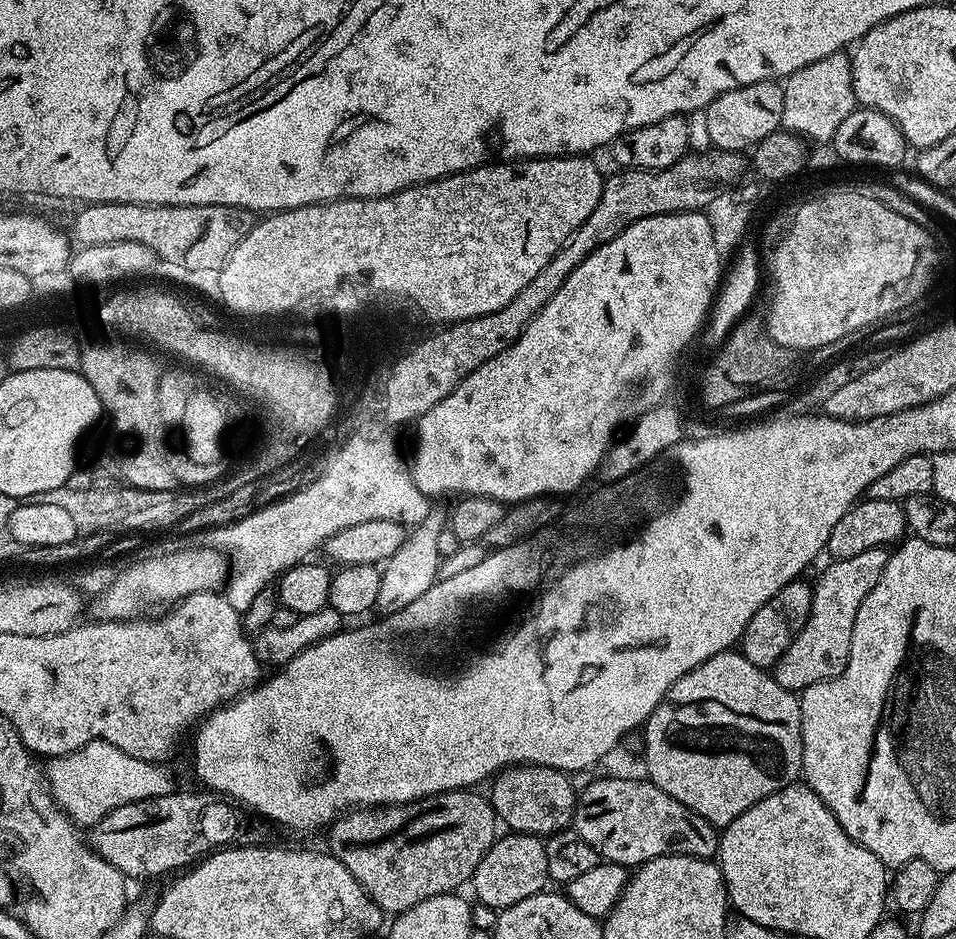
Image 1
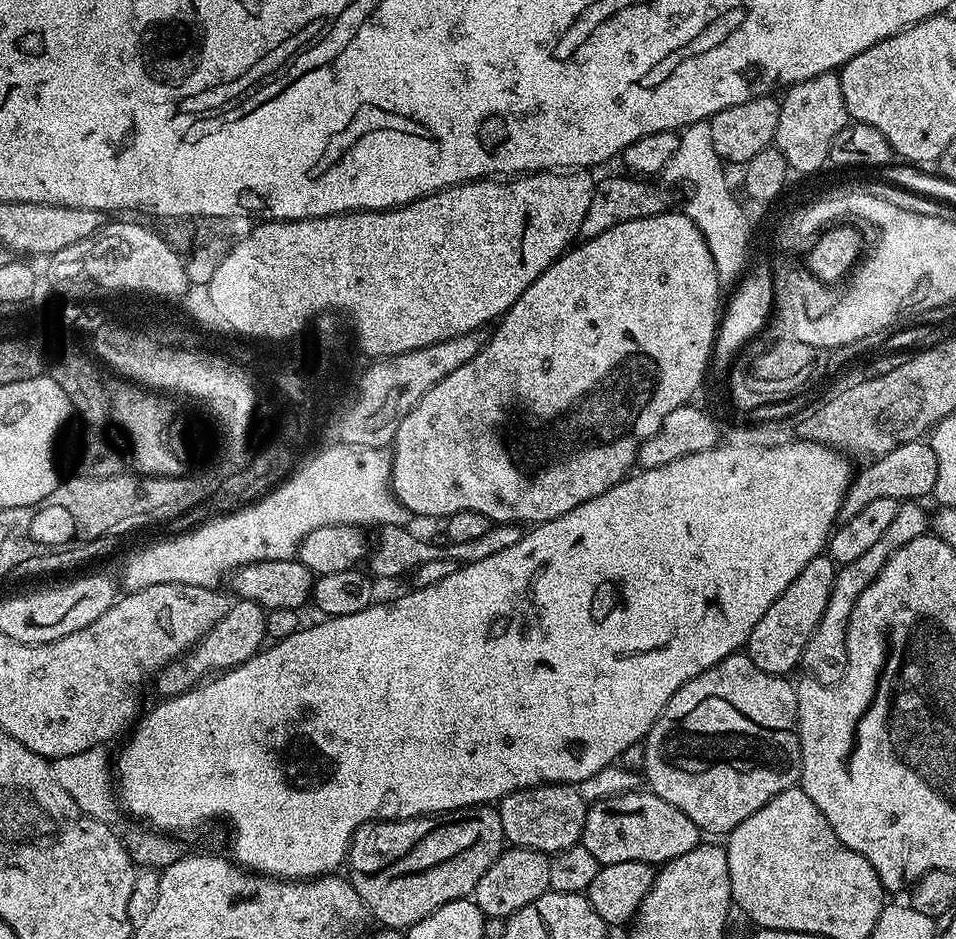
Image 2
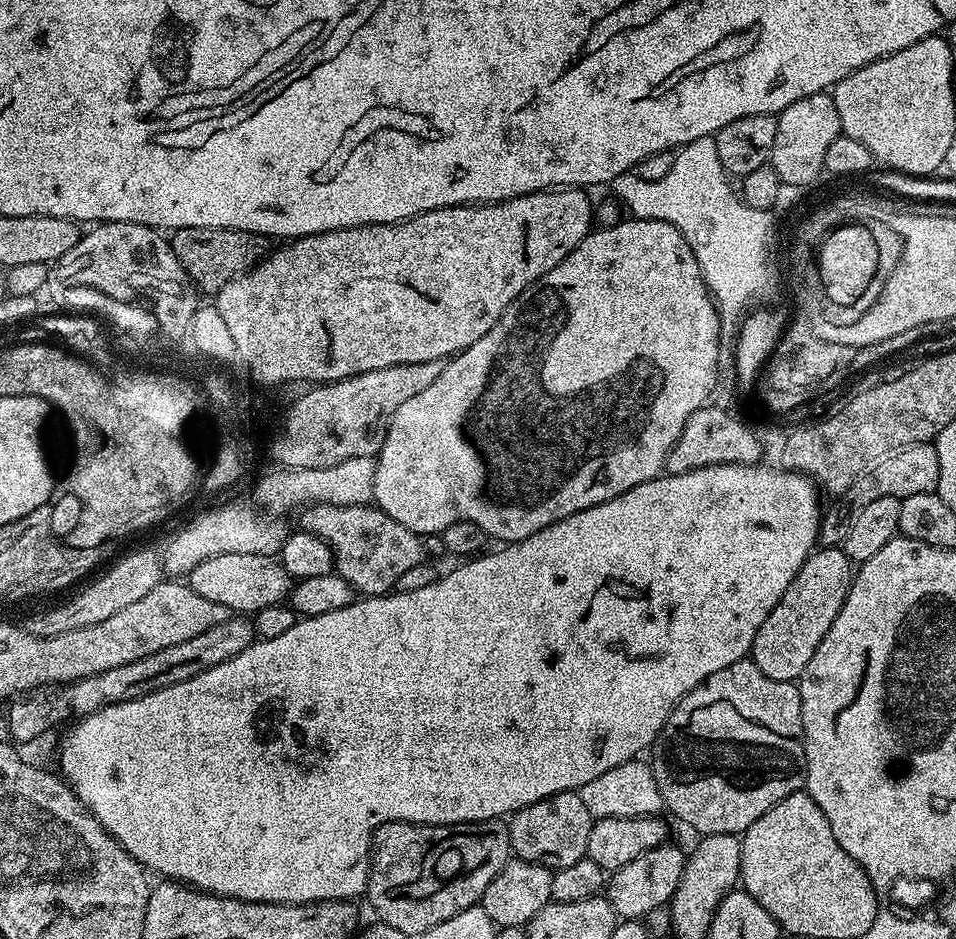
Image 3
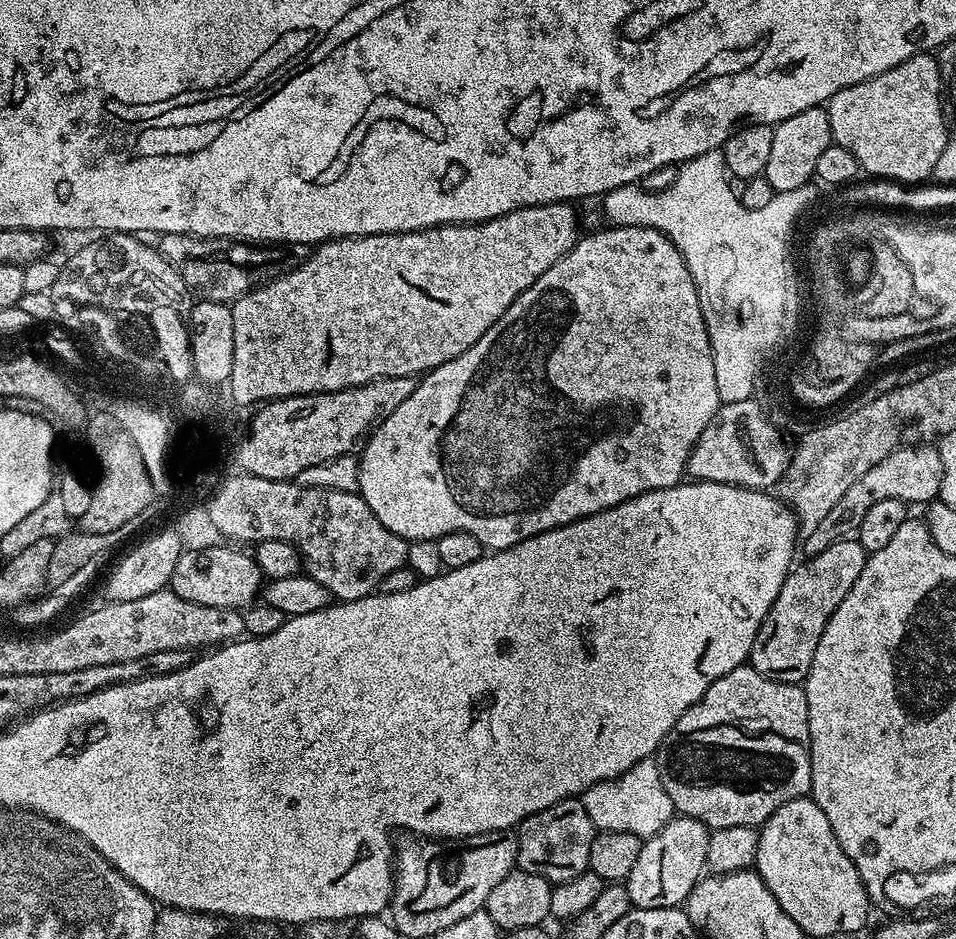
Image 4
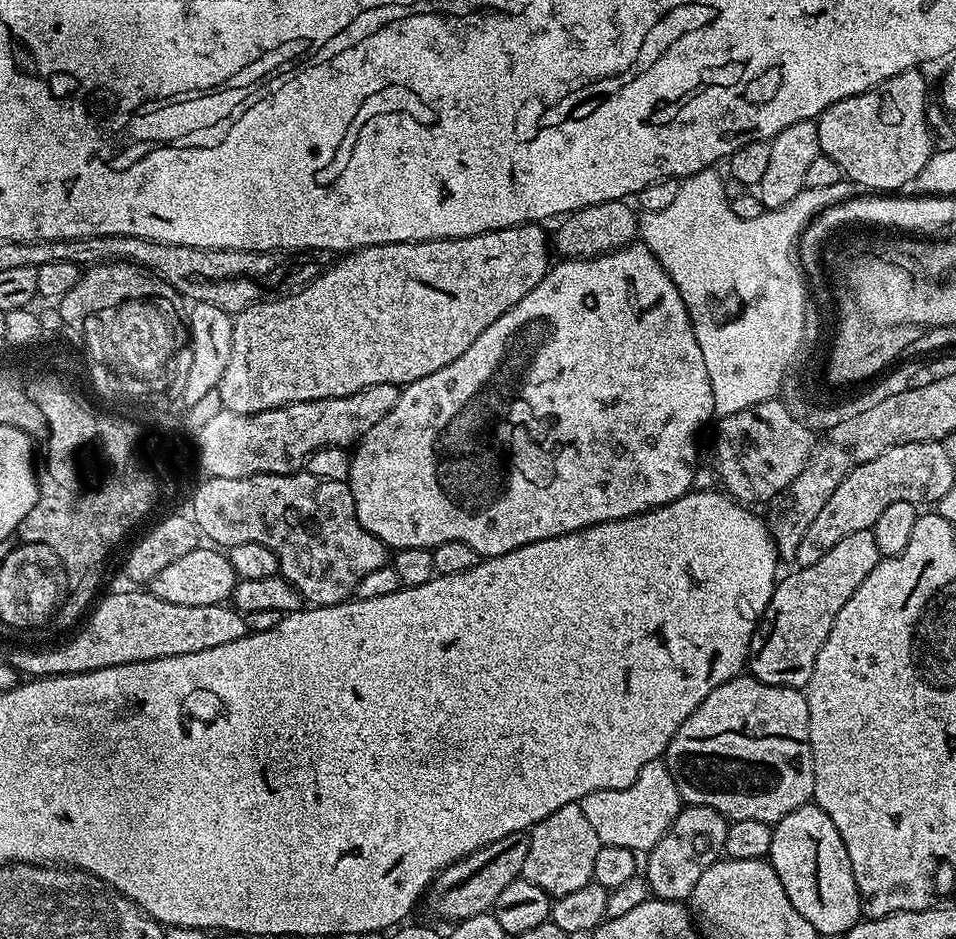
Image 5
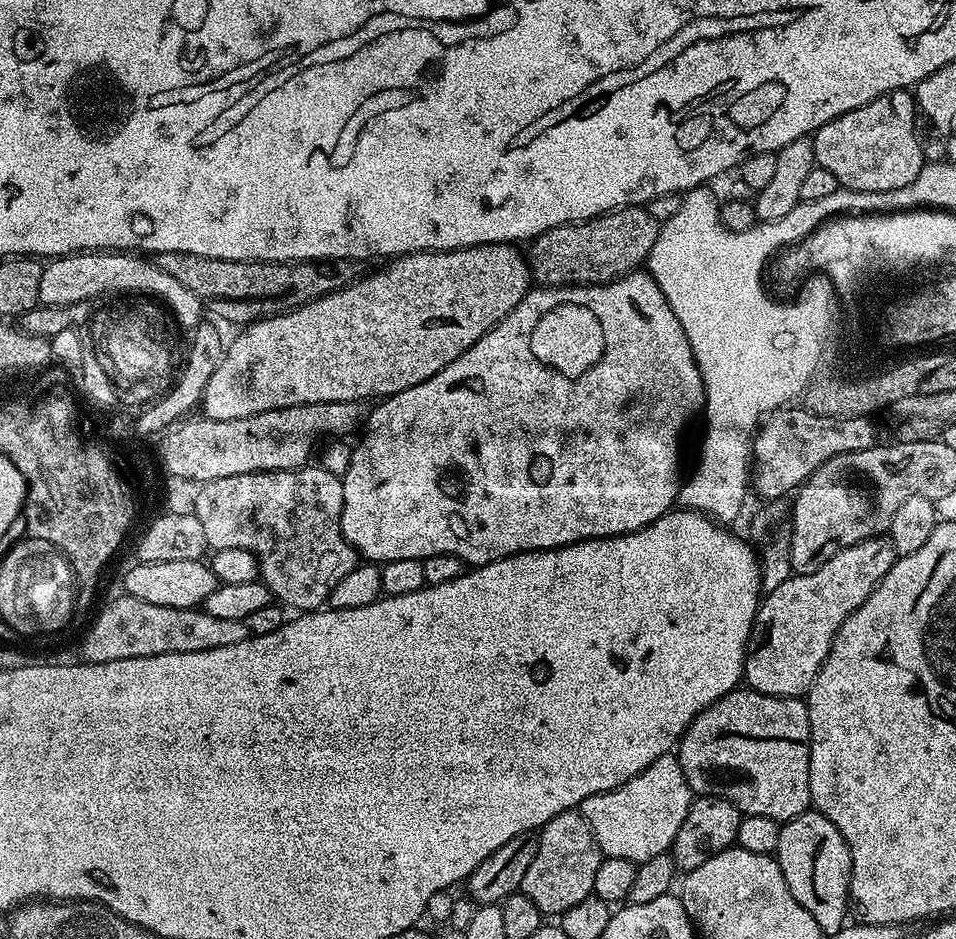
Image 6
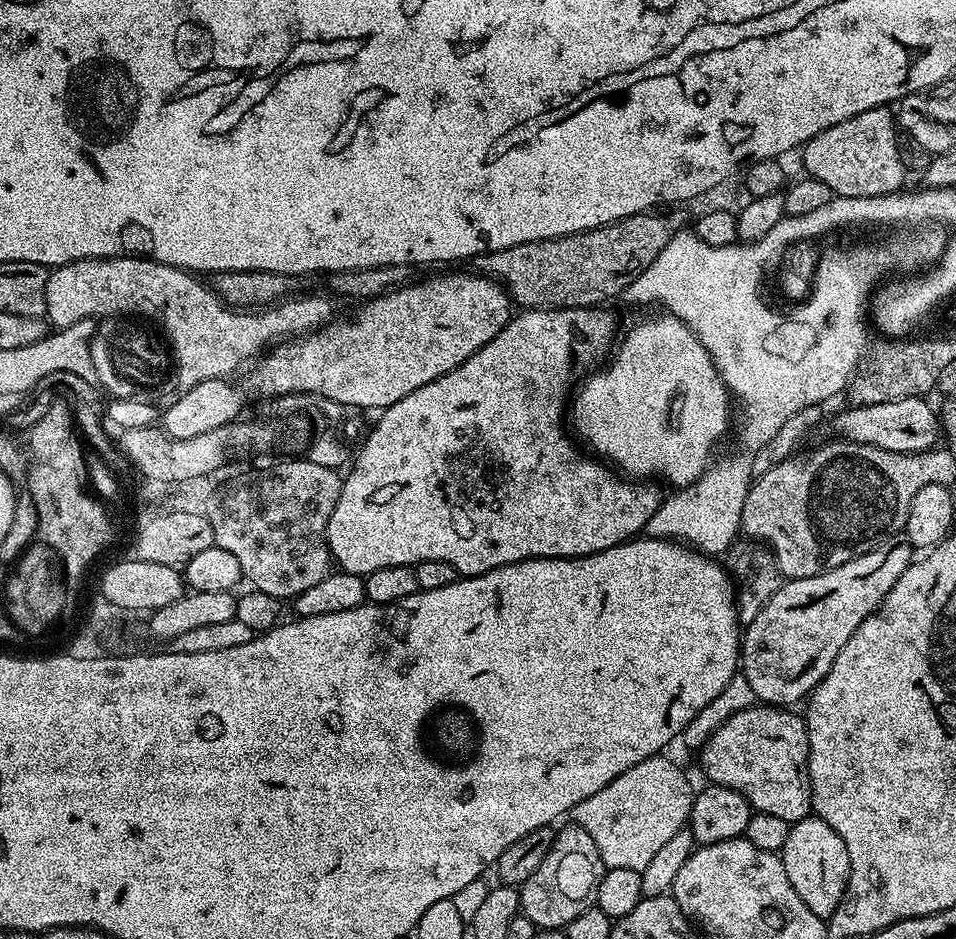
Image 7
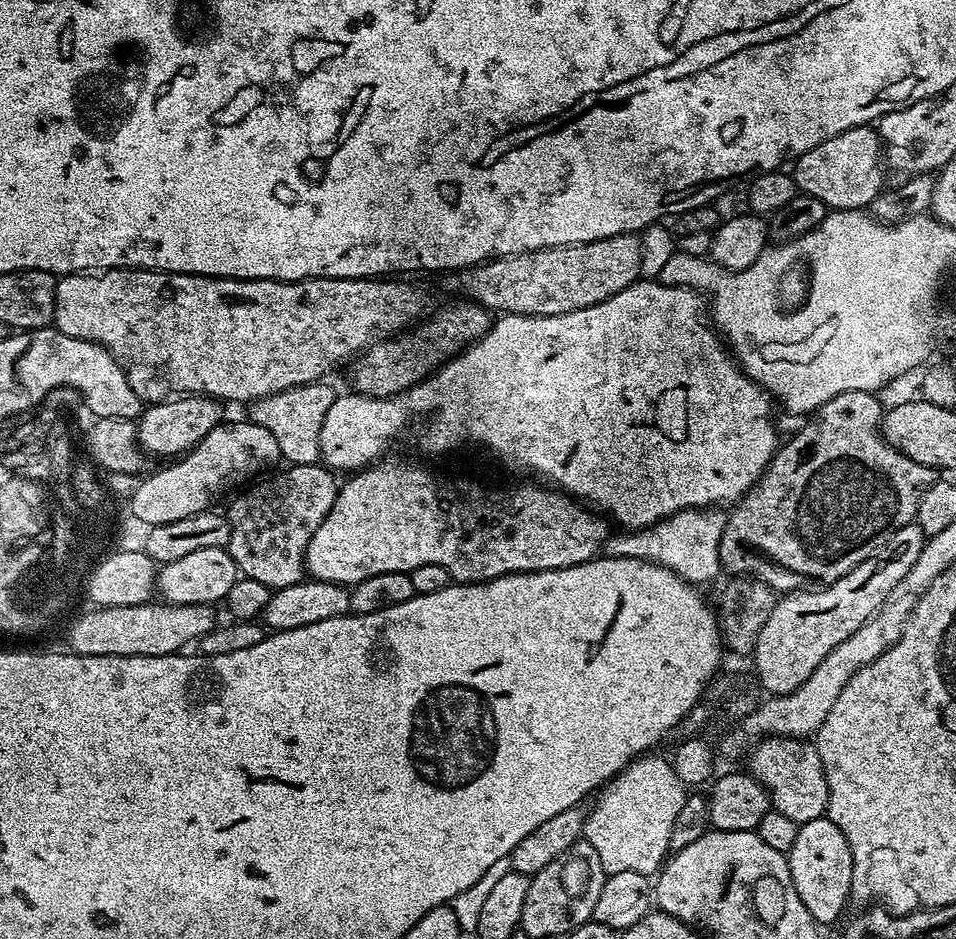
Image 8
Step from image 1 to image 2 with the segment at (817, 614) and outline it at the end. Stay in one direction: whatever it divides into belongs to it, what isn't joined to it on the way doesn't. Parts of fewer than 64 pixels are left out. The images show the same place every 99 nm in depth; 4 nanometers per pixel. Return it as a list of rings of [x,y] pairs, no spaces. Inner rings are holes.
[[[905,500],[899,505],[894,514],[894,519],[890,522],[890,527],[886,529],[886,534],[866,550],[866,554],[861,554],[852,564],[845,564],[836,573],[834,590],[830,594],[830,602],[826,602],[826,614],[822,614],[822,622],[814,630],[810,642],[804,651],[802,668],[805,668],[807,675],[811,679],[822,682],[823,684],[837,684],[846,674],[848,669],[848,651],[846,650],[846,634],[848,633],[848,623],[850,614],[854,614],[854,602],[858,602],[862,590],[878,578],[882,566],[906,542],[914,542],[914,538],[929,535],[930,532],[930,512],[923,508],[923,503],[915,500]]]

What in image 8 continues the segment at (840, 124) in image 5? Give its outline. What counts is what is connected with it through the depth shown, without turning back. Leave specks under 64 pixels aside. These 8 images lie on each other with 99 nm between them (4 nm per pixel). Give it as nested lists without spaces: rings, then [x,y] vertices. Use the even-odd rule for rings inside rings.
[[[867,124],[846,130],[834,138],[826,138],[826,142],[814,146],[814,150],[806,150],[806,154],[802,154],[795,160],[794,168],[796,168],[794,179],[797,189],[805,196],[818,198],[830,210],[867,209],[885,187],[884,172],[886,173],[886,168],[882,163],[880,133],[875,127]]]

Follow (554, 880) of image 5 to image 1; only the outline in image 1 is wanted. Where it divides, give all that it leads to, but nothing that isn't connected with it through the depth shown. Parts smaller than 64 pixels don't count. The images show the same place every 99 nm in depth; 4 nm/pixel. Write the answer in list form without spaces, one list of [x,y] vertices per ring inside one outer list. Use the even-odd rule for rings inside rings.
[[[514,764],[503,768],[490,781],[490,803],[497,821],[508,832],[521,832],[547,838],[563,832],[572,823],[578,791],[572,787],[569,773],[537,764]]]

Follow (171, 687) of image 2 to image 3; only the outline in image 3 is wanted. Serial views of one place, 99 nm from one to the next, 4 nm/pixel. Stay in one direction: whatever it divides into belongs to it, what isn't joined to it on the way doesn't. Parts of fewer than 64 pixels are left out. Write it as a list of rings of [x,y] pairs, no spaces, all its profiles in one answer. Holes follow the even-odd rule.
[[[229,618],[226,622],[218,622],[218,626],[210,626],[210,630],[202,630],[202,634],[196,635],[195,638],[186,638],[186,642],[178,642],[178,646],[166,646],[166,650],[154,650],[154,654],[146,654],[146,658],[126,662],[126,666],[114,666],[110,670],[90,674],[81,680],[72,680],[68,684],[34,688],[27,694],[21,694],[7,701],[8,732],[17,745],[28,744],[63,720],[71,721],[73,718],[89,716],[91,712],[97,712],[111,704],[130,702],[154,690],[162,690],[166,686],[186,682],[186,678],[194,678],[194,674],[202,674],[242,654],[242,650],[246,650],[253,643],[254,633],[251,623],[244,618]]]

